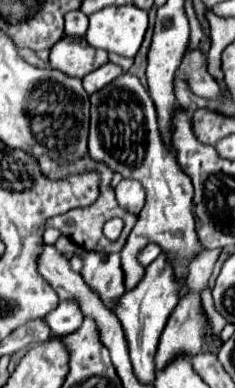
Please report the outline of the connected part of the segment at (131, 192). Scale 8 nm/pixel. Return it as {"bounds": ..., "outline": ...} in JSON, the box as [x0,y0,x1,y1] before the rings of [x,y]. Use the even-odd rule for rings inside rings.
{"bounds":[115,179,145,215],"outline":[[[123,179],[117,189],[115,189],[115,195],[117,195],[117,203],[121,209],[127,209],[129,213],[137,215],[143,205],[145,205],[145,191],[143,187],[137,183],[137,181],[131,181],[131,179]]]}

